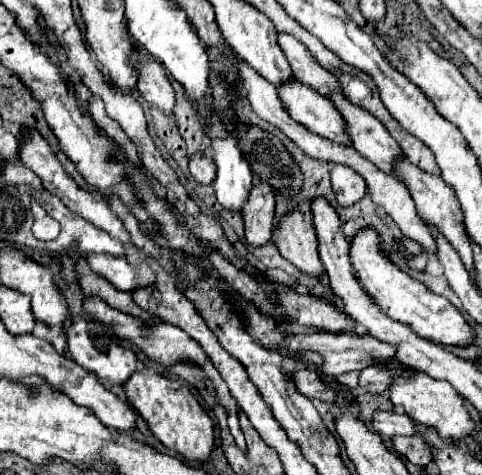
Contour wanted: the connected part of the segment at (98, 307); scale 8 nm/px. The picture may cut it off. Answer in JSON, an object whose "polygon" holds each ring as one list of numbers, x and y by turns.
{"polygon":[[89,299,83,301,83,307,85,307,85,311,87,311,91,317,103,321,103,323,107,325,107,329,115,331,121,341,127,341,129,345,137,345,139,349,143,349,143,353,145,353,149,359,153,359,153,361,159,363,161,367,169,369,173,363,191,361,193,365,199,365,201,369,205,369,207,377,209,377,209,379,213,381,213,385,217,387,217,399,219,399,219,403,229,411,229,429,231,429,231,435,235,437,235,443,237,443,241,449,245,449,245,439,243,439,243,433,241,433,239,421,237,421,237,401,233,401,233,397,231,397,225,381,221,381,221,375,217,373,217,369,213,369,213,365,211,365,209,359,205,357,205,353,201,353,201,347,199,347,195,341,189,341,189,337,185,337,185,333,183,333,181,329,177,329,177,327,161,321,159,317,155,317,153,323,145,323,145,321,141,321,141,319,135,319,135,317,129,317,129,315,121,315,121,313,109,309,109,305,105,305,103,301,89,301]]}

